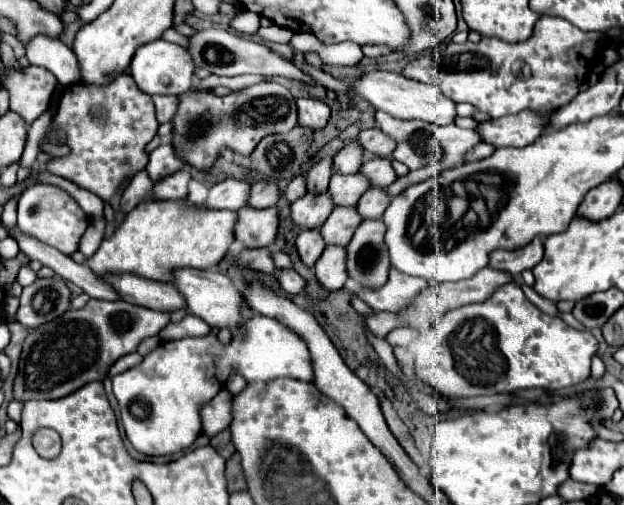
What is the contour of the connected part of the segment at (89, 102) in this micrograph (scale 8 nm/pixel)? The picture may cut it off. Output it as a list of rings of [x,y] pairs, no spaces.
[[[124,73],[116,75],[106,85],[74,83],[62,91],[54,115],[54,127],[66,133],[64,145],[70,147],[70,153],[58,159],[60,175],[106,199],[116,211],[116,223],[106,225],[106,237],[110,237],[124,219],[124,213],[118,209],[118,187],[126,177],[132,177],[136,171],[146,167],[146,145],[158,131],[159,123],[150,95],[142,93],[138,85],[134,85],[134,79]]]

